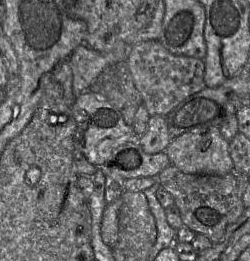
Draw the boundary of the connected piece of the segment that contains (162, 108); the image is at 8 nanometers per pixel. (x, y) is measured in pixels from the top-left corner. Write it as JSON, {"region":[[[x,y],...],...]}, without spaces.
{"region":[[[148,40],[132,45],[126,62],[135,87],[141,94],[143,104],[150,116],[166,116],[186,98],[206,87],[203,59],[172,54],[158,40]]]}

